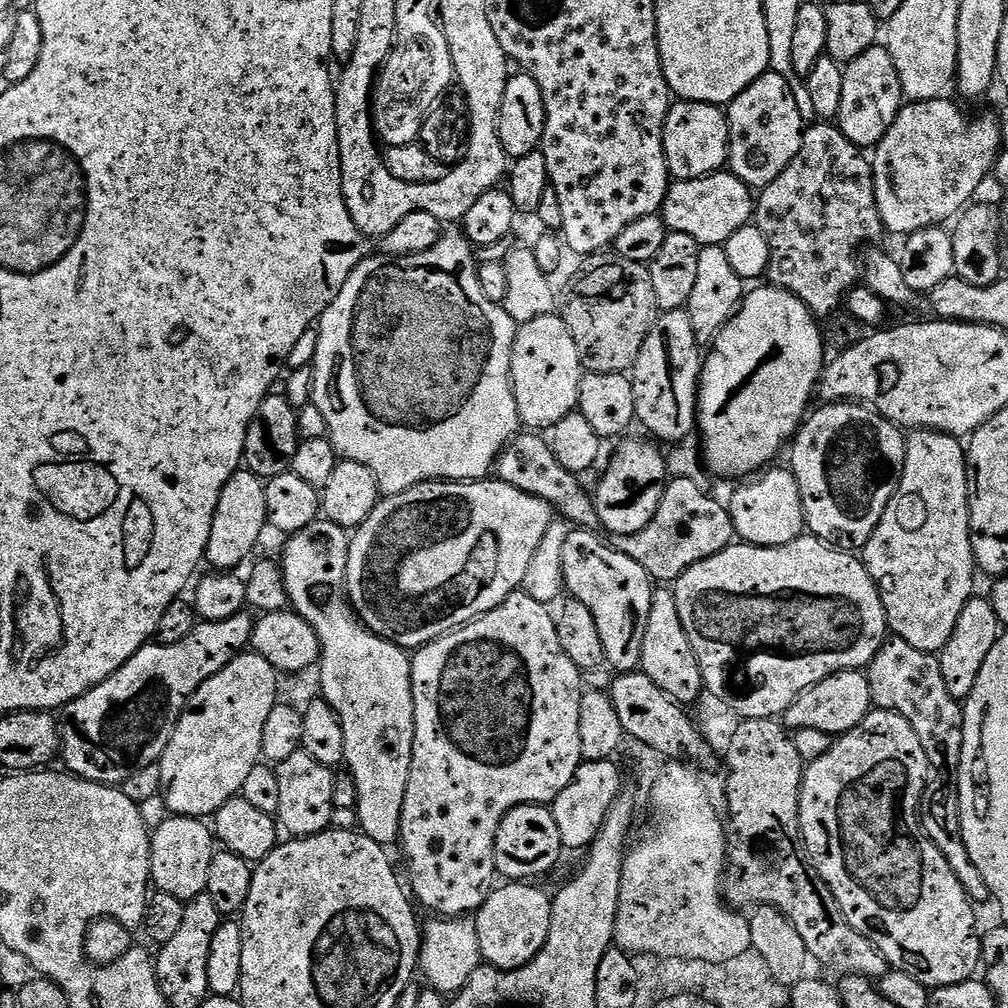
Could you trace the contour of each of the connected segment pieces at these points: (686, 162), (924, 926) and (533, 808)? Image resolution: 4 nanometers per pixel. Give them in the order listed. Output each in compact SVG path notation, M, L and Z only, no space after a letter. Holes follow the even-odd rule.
M680 102L669 112L664 127L664 149L669 173L677 181L700 180L721 171L729 163L733 148L734 129L729 113L723 107Z
M924 876L924 898L920 908L912 908L908 914L900 914L900 924L892 924L896 932L892 932L892 940L908 952L912 944L920 948L912 948L908 956L920 956L920 968L912 968L907 973L922 983L929 990L952 988L956 985L967 985L967 980L976 972L982 957L982 936L976 933L976 912L973 901L970 899L960 879L952 879L952 884L928 884L928 876ZM904 916L908 920L916 920L916 924L904 924Z
M519 804L504 815L504 821L496 835L496 870L508 882L532 882L535 876L544 876L560 860L560 855L565 855L562 834L559 833L558 823L551 807L542 804Z

